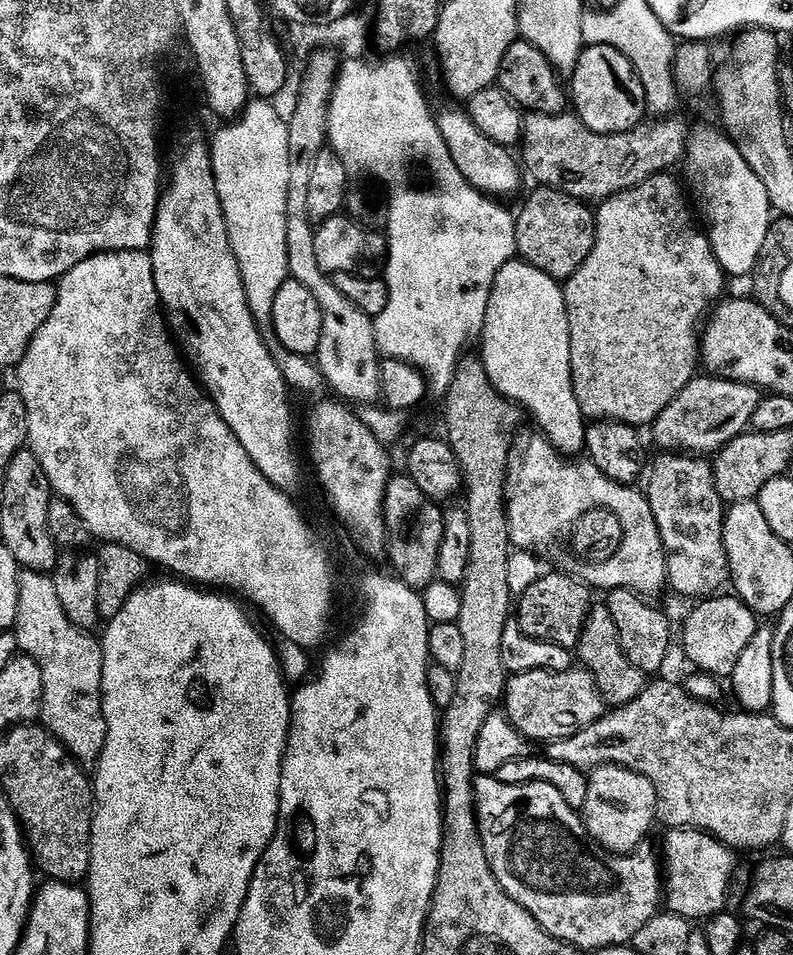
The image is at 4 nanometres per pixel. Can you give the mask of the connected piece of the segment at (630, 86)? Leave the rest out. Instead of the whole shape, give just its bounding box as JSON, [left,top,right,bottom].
[570,45,648,134]

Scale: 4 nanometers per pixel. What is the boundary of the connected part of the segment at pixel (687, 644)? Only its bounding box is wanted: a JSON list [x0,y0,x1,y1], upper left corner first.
[684,595,758,678]

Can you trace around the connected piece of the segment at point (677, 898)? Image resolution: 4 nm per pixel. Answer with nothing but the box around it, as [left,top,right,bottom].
[662,828,737,922]

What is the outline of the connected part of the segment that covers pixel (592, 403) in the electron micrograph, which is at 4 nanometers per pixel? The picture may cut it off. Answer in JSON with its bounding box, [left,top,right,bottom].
[563,174,726,426]

